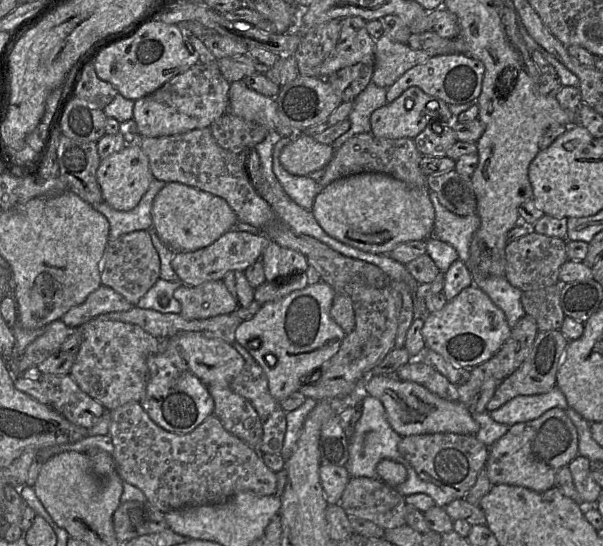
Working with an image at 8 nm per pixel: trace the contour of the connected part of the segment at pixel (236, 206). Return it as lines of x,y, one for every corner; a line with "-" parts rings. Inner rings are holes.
210,127
168,137
140,137
139,145
149,158
154,177
160,181
178,182
224,199
239,222
261,229
271,241
297,251
306,257
333,257
336,252
326,244
292,230
279,221
271,206
258,194
248,176
243,155
220,147

